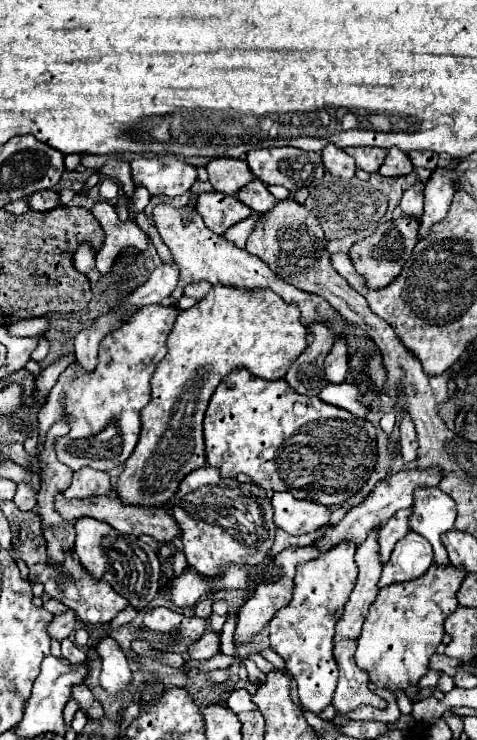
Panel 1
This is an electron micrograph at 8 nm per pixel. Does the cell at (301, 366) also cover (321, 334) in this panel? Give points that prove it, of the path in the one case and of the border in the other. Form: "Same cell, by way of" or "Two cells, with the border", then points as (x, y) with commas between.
Same cell, by way of (304, 359)

